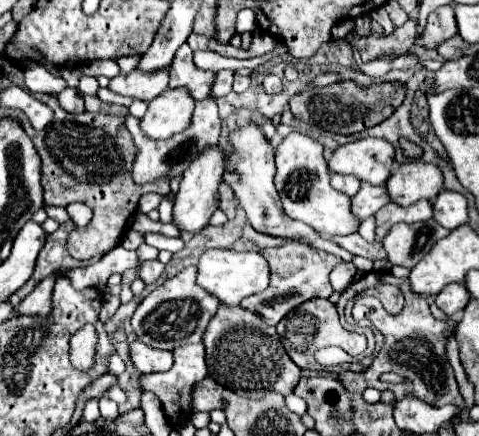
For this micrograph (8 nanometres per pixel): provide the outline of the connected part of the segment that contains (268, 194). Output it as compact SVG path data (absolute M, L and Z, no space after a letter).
M249 123L245 127L239 127L239 129L231 131L229 141L231 141L231 151L225 157L223 183L227 183L233 189L237 205L245 211L247 221L251 223L251 227L255 231L265 233L265 235L273 235L273 237L283 237L283 239L303 239L315 249L323 249L327 253L345 257L345 261L351 261L351 253L345 251L343 247L335 245L335 241L323 239L309 225L305 225L301 221L293 221L291 217L285 215L283 207L281 207L281 197L279 197L279 193L277 193L277 189L273 185L273 177L275 177L273 147L271 147L271 143L265 139L263 131L255 123Z

